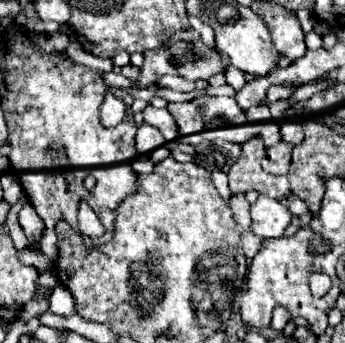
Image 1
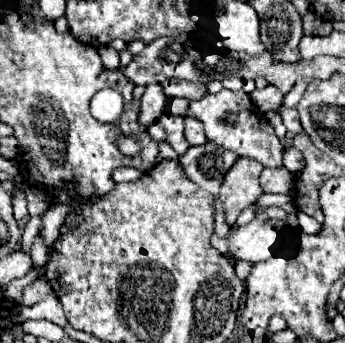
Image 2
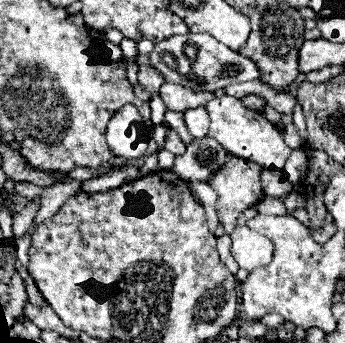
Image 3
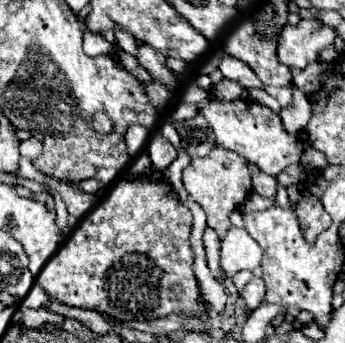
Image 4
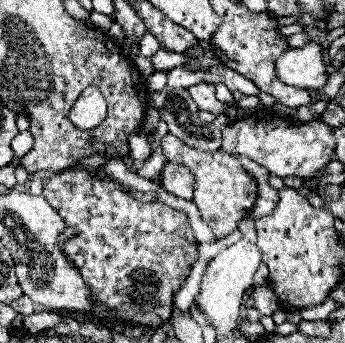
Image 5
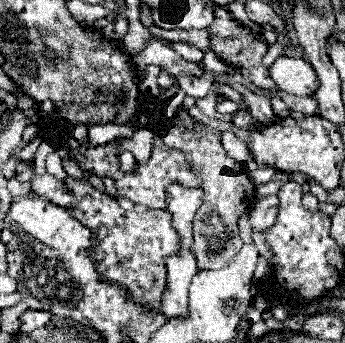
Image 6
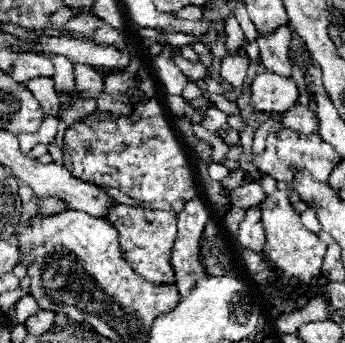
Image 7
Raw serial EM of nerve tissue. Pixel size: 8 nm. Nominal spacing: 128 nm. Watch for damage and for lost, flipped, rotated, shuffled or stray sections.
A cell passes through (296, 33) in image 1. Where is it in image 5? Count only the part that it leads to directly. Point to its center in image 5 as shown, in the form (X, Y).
(249, 44)

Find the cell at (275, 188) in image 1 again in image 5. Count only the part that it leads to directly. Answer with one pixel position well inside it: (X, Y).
(225, 194)

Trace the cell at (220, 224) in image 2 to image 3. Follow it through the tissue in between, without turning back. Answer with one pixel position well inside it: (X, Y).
(223, 244)

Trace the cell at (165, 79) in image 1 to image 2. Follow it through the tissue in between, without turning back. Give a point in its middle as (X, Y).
(191, 91)

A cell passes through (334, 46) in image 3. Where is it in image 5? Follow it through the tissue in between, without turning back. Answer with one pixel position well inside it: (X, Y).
(304, 69)

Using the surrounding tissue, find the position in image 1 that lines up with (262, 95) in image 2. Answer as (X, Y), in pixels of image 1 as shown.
(262, 106)

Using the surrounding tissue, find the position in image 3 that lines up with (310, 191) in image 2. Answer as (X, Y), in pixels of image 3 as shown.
(313, 191)

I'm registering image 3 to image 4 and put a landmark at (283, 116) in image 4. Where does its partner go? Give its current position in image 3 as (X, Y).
(289, 121)

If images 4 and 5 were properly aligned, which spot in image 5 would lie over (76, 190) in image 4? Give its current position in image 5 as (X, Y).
(63, 178)

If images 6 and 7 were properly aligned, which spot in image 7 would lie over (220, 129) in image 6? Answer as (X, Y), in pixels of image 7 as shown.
(200, 137)

